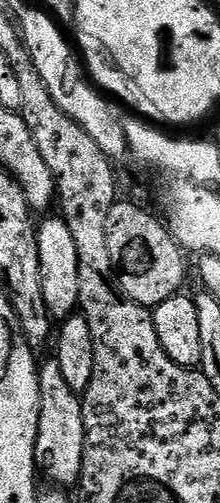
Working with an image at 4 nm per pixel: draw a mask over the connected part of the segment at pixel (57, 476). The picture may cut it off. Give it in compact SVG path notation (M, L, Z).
M49 358L46 364L44 361L38 367L37 377L39 378L39 434L35 438L37 471L44 479L45 476L49 479L50 485L76 485L81 479L85 445L81 396L75 390L71 390L71 385L63 379L59 362L55 358Z

